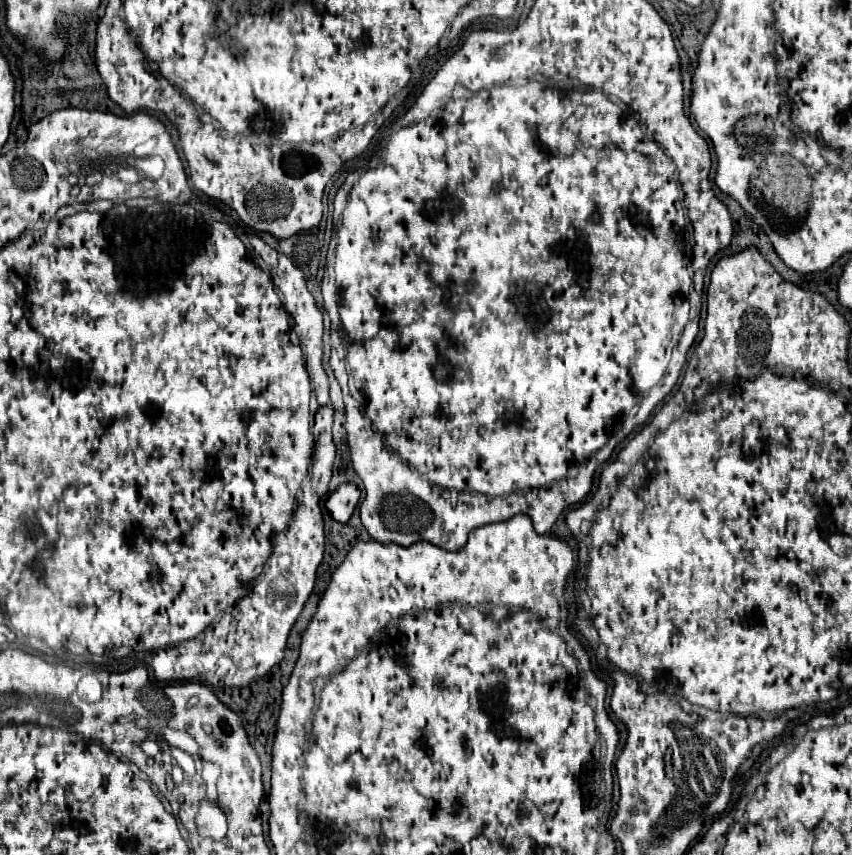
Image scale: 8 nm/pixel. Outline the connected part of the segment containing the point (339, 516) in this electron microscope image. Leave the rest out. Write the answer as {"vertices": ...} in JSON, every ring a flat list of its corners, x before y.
{"vertices":[[344,483,344,485,340,485,340,487,328,497,326,509,330,511,330,515,332,515,334,521,338,521,338,523,344,525,344,523,348,523,348,519,350,519,354,507,356,507,356,503,358,503,358,499,360,499,358,487,352,485,352,483]]}

